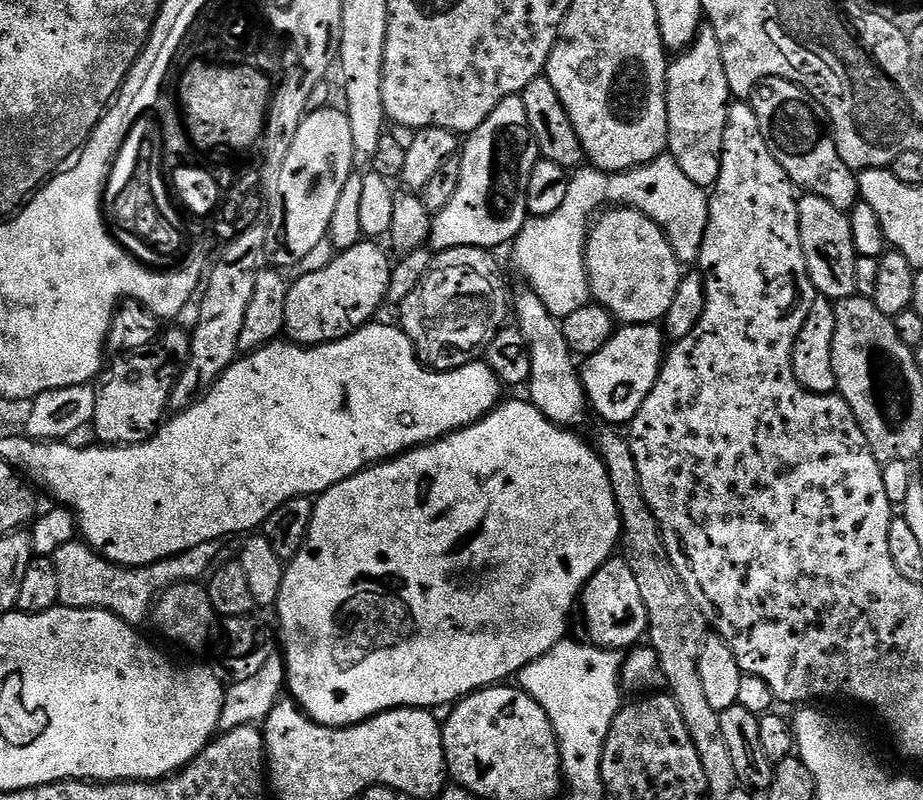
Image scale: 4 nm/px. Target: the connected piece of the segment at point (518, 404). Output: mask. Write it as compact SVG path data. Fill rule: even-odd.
M527 399L512 400L509 404L504 402L493 408L487 416L483 416L480 421L468 428L459 428L457 432L452 432L448 436L442 437L441 440L436 440L433 444L423 444L422 447L413 448L412 451L405 452L402 456L373 464L371 468L365 468L363 472L354 474L342 481L341 484L336 484L333 488L328 488L325 492L320 493L312 509L312 521L306 542L297 556L285 567L282 590L274 605L274 612L280 615L280 636L284 639L282 659L288 666L286 688L291 699L300 705L302 711L311 720L325 724L327 728L346 728L350 724L360 724L363 720L368 720L371 716L376 716L380 712L389 712L391 708L436 710L439 704L452 706L463 700L471 692L478 692L482 688L499 685L501 682L507 681L504 680L507 676L515 677L527 664L542 658L542 654L546 654L559 640L563 640L569 635L568 619L572 616L572 608L574 612L577 607L584 585L607 560L613 559L615 552L612 551L615 548L617 551L622 540L618 502L614 502L614 490L610 486L608 468L604 465L604 460L600 457L599 451L589 441L588 445L582 437L575 436L576 434L575 431L550 422Z

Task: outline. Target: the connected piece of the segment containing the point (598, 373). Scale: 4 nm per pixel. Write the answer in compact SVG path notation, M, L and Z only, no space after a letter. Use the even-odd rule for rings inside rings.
M630 324L620 326L612 333L612 337L598 350L598 354L587 357L582 368L584 390L588 393L588 403L598 415L612 426L631 425L633 418L642 410L642 402L654 390L654 382L660 376L660 365L663 364L666 355L666 337L656 324Z

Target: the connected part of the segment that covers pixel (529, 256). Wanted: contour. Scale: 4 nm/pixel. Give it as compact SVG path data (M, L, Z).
M667 154L628 172L604 172L601 168L581 166L571 173L570 190L566 190L562 206L558 206L554 214L533 216L527 220L511 245L516 268L520 271L519 279L545 302L587 301L590 289L584 245L588 242L590 221L609 206L636 208L644 212L668 235L681 265L695 265L700 258L708 225L709 199L709 193L690 182L690 178L682 174L678 162Z

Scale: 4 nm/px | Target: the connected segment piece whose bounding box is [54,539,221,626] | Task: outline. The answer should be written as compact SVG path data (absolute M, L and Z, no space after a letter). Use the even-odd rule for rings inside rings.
M74 539L59 548L54 557L58 570L60 604L66 608L106 610L113 612L127 624L140 626L143 620L147 621L151 617L157 599L167 588L176 584L203 581L221 559L220 547L217 541L211 540L202 542L202 546L186 550L180 556L171 556L141 568L124 568L120 564L110 562L105 556L99 556L87 543Z

